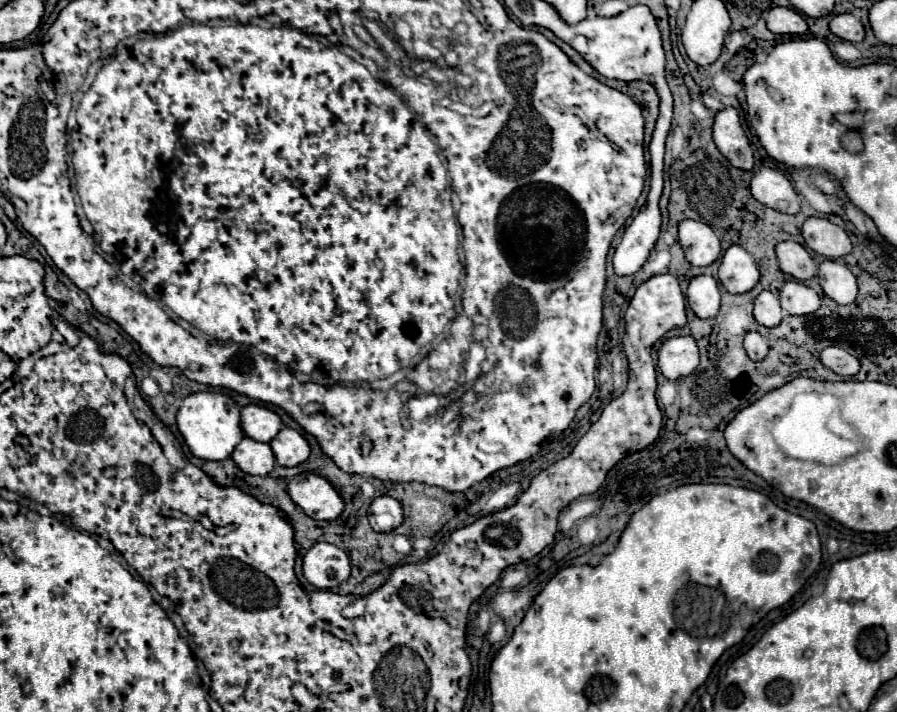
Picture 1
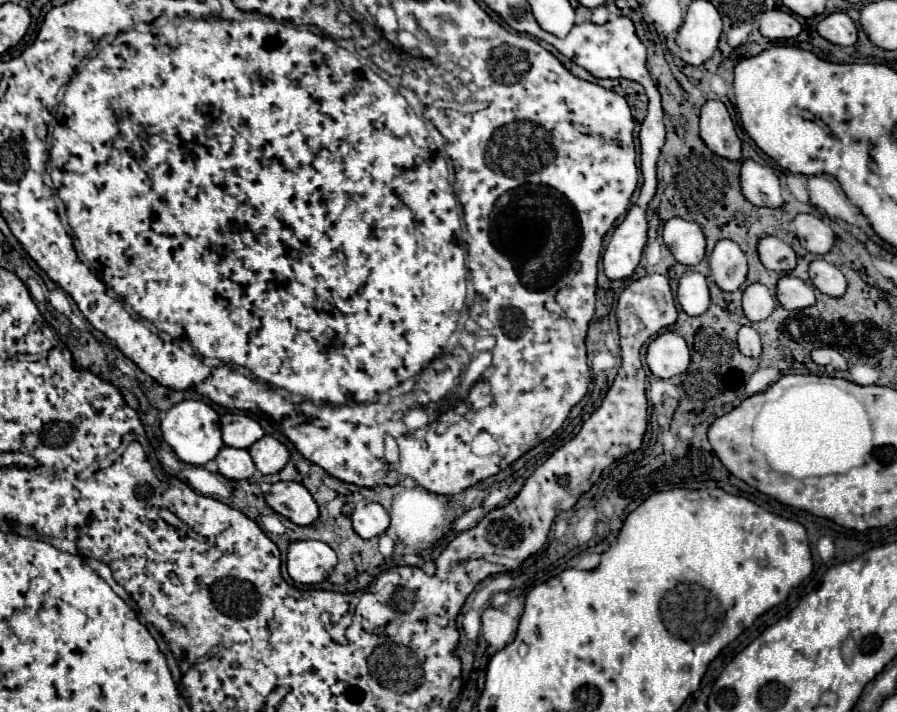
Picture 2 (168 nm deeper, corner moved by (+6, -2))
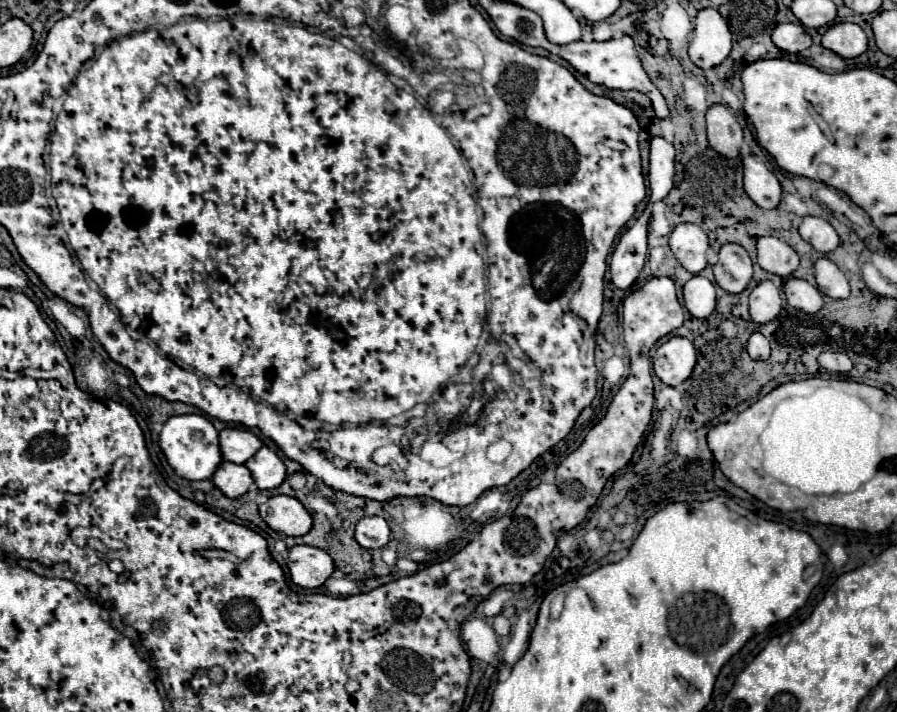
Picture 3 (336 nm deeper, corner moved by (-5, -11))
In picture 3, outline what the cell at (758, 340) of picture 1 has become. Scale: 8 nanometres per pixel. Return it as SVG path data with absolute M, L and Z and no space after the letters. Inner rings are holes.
M752 333L748 339L748 355L752 359L768 359L770 357L770 345L768 339L762 333Z

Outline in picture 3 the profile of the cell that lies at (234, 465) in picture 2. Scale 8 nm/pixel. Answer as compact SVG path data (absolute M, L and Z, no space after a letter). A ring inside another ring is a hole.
M222 461L212 475L212 483L230 499L236 499L248 491L252 485L250 471L244 465Z

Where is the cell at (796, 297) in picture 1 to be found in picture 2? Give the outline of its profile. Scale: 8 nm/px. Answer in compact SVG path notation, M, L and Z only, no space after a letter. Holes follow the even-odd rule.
M783 276L777 282L777 300L785 310L803 310L815 304L815 290L799 278Z

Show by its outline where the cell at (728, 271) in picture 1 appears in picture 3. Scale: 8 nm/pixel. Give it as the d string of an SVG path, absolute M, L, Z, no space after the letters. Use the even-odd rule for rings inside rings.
M726 243L718 251L718 263L714 265L716 283L728 293L740 293L752 279L752 261L744 247Z

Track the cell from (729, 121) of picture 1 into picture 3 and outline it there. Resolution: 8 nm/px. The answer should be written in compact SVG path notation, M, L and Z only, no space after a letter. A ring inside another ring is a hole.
M712 105L706 111L708 143L724 157L738 157L742 145L742 127L724 105Z

